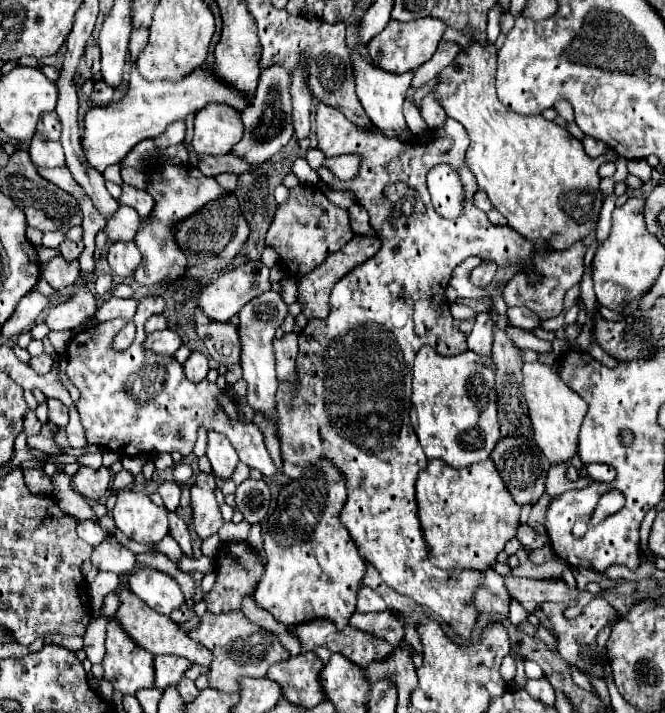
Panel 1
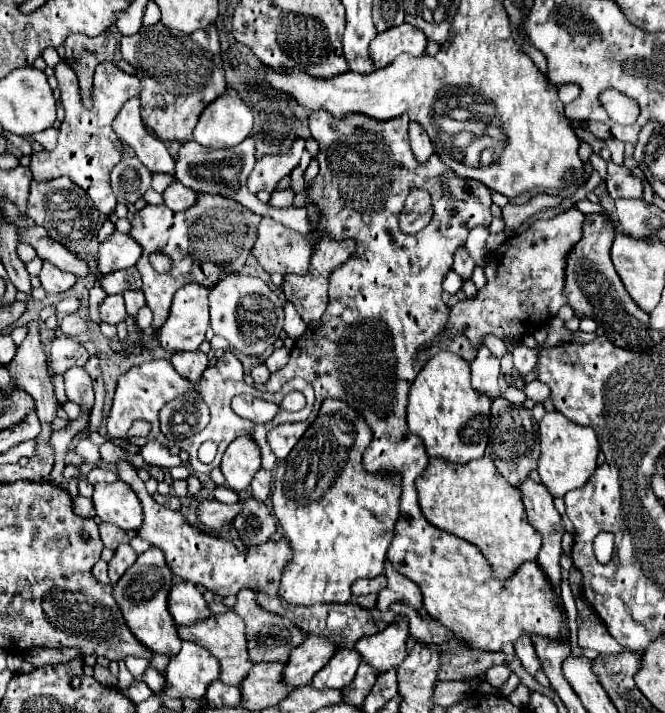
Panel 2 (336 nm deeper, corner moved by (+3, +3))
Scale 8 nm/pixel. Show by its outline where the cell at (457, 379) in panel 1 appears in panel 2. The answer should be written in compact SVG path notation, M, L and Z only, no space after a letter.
M440 351L416 375L408 393L408 429L420 437L430 457L468 463L484 455L488 445L488 415L492 399L470 385L470 365L462 357Z

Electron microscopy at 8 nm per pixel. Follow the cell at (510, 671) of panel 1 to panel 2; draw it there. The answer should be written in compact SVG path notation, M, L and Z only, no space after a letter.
M490 667L488 669L488 673L486 673L486 681L492 685L492 687L502 687L506 681L508 681L508 677L510 677L510 669L508 667Z

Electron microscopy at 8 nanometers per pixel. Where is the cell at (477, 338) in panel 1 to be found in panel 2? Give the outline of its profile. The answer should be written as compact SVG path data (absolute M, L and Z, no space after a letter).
M482 347L476 359L470 363L472 369L472 387L480 393L490 395L492 399L500 397L500 359L490 353L488 347Z

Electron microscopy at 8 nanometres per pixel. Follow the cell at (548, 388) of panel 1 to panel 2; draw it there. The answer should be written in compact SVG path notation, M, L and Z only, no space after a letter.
M546 413L540 421L540 461L538 461L538 473L542 485L550 491L552 497L564 497L568 491L578 489L586 485L590 475L596 471L600 445L596 439L594 429L582 427L576 423L570 423L562 413Z

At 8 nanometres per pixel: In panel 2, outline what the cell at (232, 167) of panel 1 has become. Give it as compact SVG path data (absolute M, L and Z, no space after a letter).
M162 23L142 27L132 37L120 41L122 59L136 69L142 83L142 121L162 141L188 141L204 107L226 91L224 65L216 25L198 33L174 33Z

